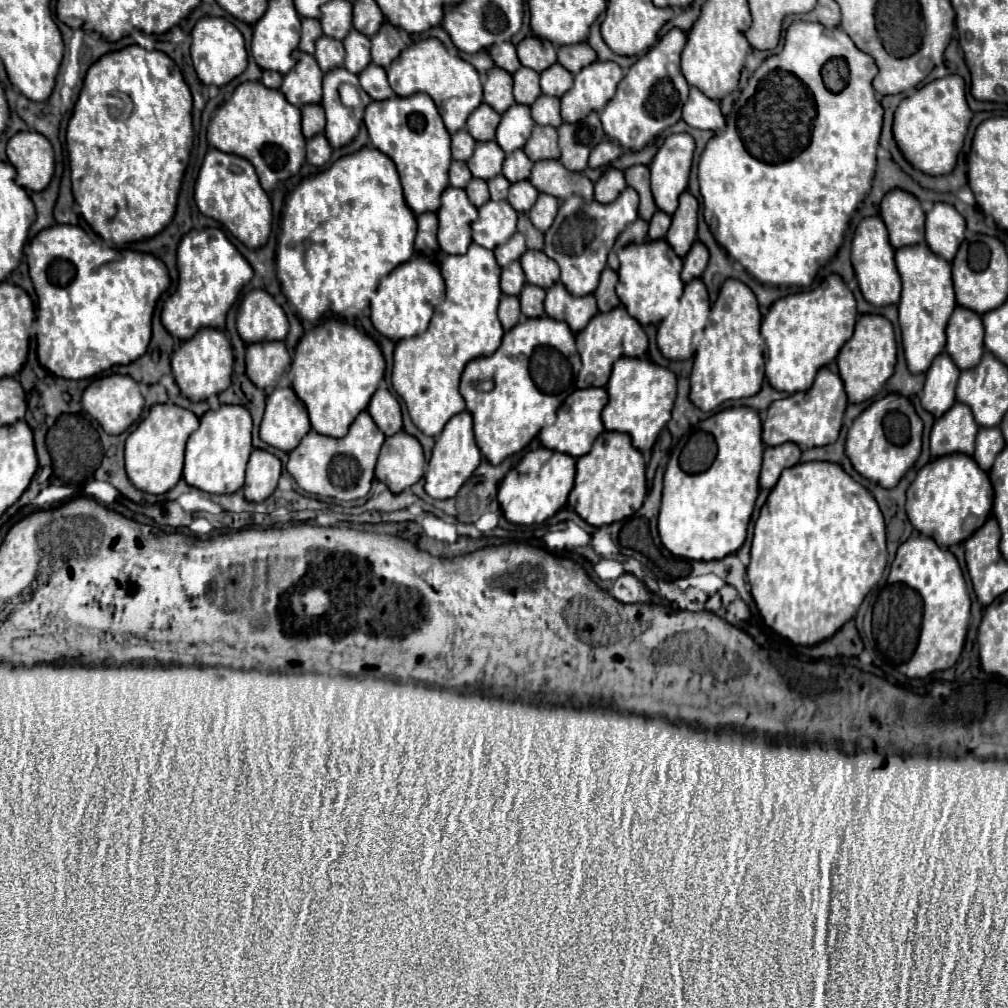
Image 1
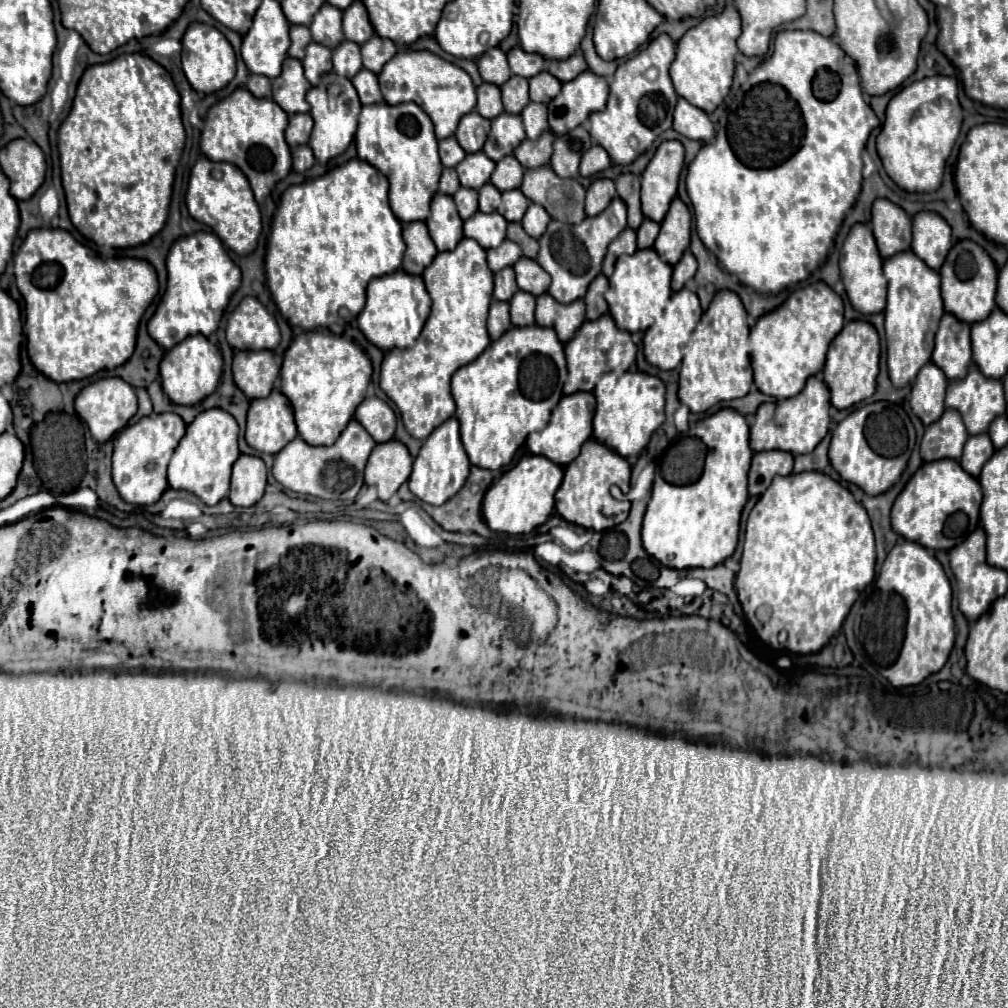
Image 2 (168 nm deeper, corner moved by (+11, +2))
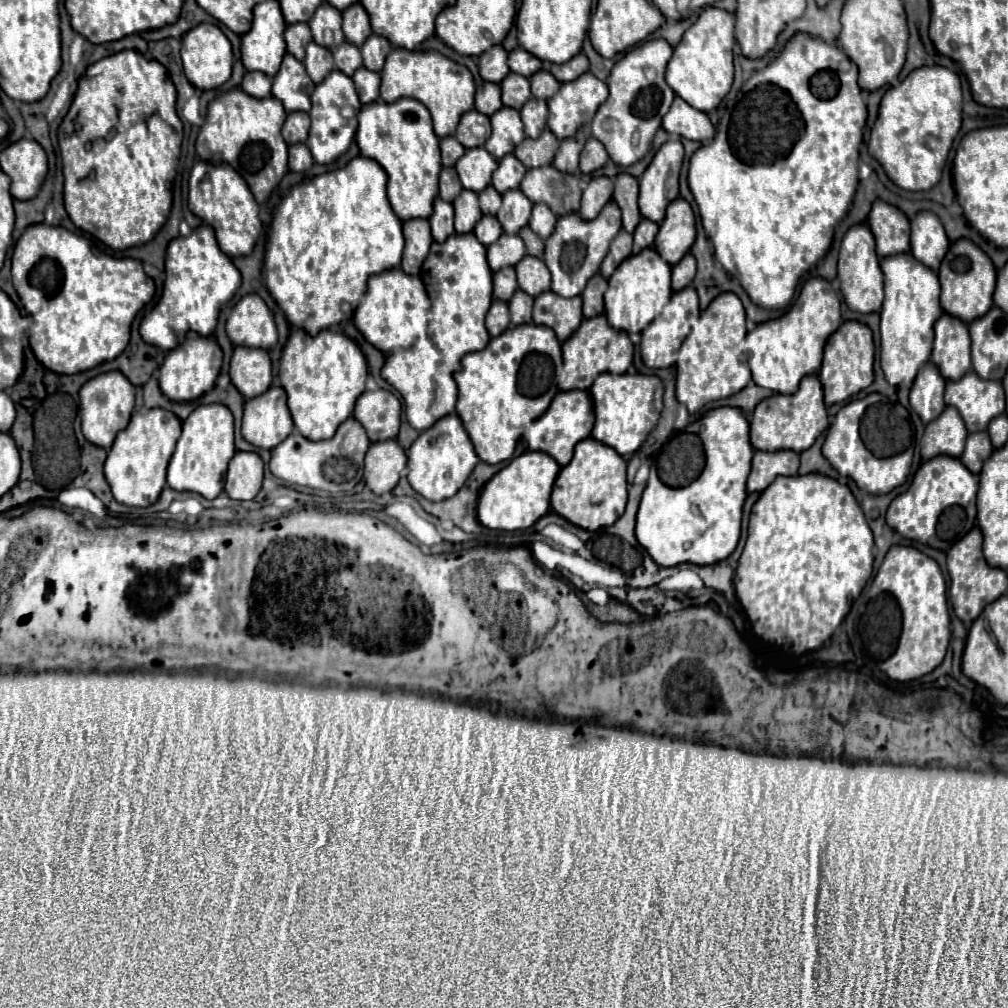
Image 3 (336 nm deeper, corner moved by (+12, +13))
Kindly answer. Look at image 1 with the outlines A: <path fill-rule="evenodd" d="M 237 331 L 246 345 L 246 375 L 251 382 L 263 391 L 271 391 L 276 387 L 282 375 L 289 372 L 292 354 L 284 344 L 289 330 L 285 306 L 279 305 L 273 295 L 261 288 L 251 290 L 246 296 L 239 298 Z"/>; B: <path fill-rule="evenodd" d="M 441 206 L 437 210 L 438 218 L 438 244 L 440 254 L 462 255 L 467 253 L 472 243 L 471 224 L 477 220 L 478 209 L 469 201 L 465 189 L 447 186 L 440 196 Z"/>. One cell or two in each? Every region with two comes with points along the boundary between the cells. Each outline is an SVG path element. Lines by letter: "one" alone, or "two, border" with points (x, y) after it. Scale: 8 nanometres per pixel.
A: two, border (283, 341), (280, 339), (261, 340), (246, 345)
B: one

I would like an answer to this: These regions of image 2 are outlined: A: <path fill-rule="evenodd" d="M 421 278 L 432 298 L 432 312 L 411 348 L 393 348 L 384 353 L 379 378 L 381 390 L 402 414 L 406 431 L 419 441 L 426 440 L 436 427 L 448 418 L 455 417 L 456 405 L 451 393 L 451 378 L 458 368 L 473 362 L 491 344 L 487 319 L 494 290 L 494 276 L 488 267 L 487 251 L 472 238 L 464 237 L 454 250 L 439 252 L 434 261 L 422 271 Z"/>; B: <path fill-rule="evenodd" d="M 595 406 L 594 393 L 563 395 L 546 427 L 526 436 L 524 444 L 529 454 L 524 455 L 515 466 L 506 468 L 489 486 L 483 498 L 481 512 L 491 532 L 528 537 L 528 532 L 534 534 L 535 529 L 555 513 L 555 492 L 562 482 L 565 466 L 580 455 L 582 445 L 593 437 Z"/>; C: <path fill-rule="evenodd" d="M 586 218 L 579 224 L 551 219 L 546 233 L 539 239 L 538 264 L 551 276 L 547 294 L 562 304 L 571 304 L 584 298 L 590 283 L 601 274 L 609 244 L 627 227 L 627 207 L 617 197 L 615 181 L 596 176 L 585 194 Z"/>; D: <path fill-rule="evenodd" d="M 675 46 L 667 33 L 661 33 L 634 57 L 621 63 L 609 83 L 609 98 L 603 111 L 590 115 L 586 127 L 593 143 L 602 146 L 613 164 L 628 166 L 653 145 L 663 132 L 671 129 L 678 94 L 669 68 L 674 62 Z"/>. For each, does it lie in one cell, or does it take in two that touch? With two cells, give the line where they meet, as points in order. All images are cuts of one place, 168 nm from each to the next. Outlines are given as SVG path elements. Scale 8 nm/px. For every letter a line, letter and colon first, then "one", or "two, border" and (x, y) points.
A: one
B: two, border (529, 453), (548, 457), (563, 469)
C: two, border (617, 197), (601, 211), (587, 217)
D: one

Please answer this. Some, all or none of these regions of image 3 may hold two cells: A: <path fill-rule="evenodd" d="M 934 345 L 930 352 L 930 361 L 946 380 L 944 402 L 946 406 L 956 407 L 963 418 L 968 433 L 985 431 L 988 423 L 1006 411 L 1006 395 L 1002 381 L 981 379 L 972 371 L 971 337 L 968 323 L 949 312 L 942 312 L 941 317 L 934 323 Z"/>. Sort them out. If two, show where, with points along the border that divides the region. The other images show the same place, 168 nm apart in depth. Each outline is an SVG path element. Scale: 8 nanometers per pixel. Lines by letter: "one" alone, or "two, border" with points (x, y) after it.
A: two, border (971, 370), (966, 371), (956, 379), (946, 380)

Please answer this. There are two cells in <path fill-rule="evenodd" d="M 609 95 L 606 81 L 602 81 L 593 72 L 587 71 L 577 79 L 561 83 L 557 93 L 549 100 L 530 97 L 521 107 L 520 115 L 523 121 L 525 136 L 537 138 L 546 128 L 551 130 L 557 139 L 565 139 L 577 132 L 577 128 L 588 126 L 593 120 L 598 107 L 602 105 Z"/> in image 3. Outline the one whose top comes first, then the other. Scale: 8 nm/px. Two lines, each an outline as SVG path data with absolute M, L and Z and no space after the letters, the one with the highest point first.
M587 71L579 75L577 79L561 83L557 93L548 100L547 128L557 136L557 139L565 139L577 132L577 128L588 126L593 120L598 107L602 105L609 95L606 81L602 81L593 72Z
M530 97L520 110L525 136L537 138L547 126L548 100Z

